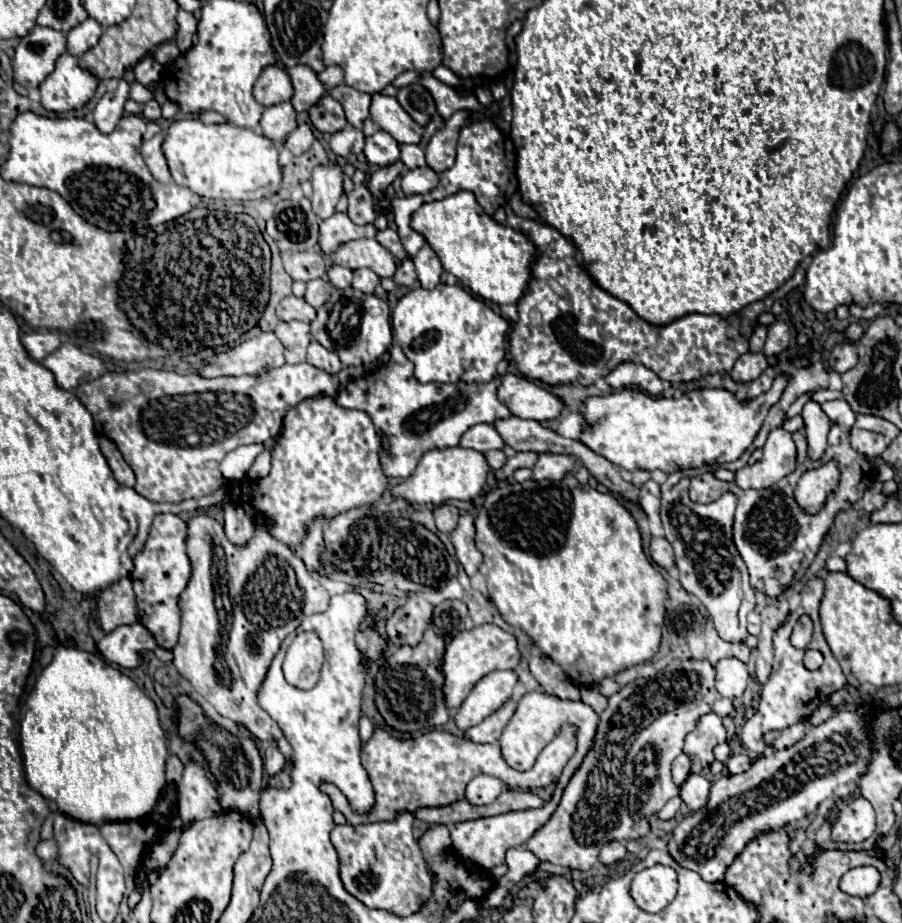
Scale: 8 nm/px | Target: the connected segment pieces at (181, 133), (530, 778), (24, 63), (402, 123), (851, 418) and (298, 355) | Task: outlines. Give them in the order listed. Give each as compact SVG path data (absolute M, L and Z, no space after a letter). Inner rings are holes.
M195 118L175 120L165 132L167 134L161 148L175 184L187 186L189 190L193 190L203 198L223 198L223 200L257 200L257 198L271 198L273 194L277 194L281 184L281 166L277 162L279 152L277 146L263 134L257 134L247 128L237 128L229 122L207 126Z
M565 724L559 734L541 750L535 766L527 772L513 770L501 756L499 746L495 744L475 744L471 740L463 740L449 732L425 732L414 738L391 738L383 730L375 730L373 738L363 746L363 768L369 774L369 780L375 790L375 804L369 812L359 814L353 810L339 810L345 814L347 822L369 824L379 820L393 820L399 812L415 812L421 806L447 806L457 800L463 800L465 786L477 774L487 774L499 778L509 788L533 790L547 788L557 782L565 764L575 754L577 748L577 728L573 724Z
M35 26L31 30L31 34L21 38L19 46L15 48L15 56L13 56L13 78L15 78L15 82L19 82L25 88L37 88L53 72L55 60L63 52L67 52L67 38L63 32L53 30L53 28Z
M375 92L371 96L369 116L381 130L391 134L399 144L419 144L423 128L415 124L415 120L411 120L411 116L401 108L397 98Z
M843 398L833 400L833 402L825 402L825 404L821 404L821 408L827 414L827 418L841 428L851 428L855 424L855 414L851 412L849 404Z
M279 322L275 328L277 338L283 342L285 346L285 360L287 364L301 364L305 362L305 352L307 346L311 342L311 332L309 332L309 324L305 322Z

